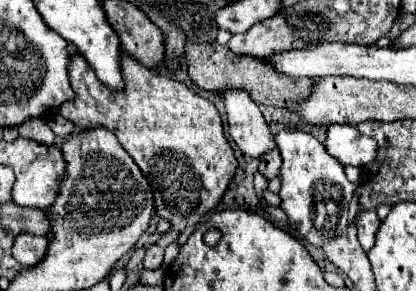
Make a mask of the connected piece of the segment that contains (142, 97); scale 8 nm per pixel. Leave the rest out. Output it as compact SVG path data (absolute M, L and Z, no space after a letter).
M74 55L70 63L70 83L76 101L64 103L60 113L78 129L94 129L100 125L112 131L148 179L154 193L156 215L170 221L170 229L160 241L150 245L144 255L144 267L158 269L162 265L164 249L178 241L182 229L202 223L222 201L224 191L238 169L238 161L224 137L220 113L208 99L180 81L146 69L128 55L122 55L122 75L126 91L112 91L100 83L82 55Z

